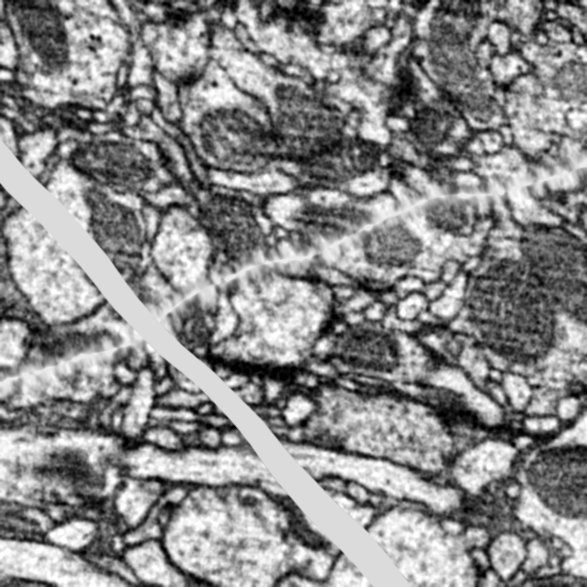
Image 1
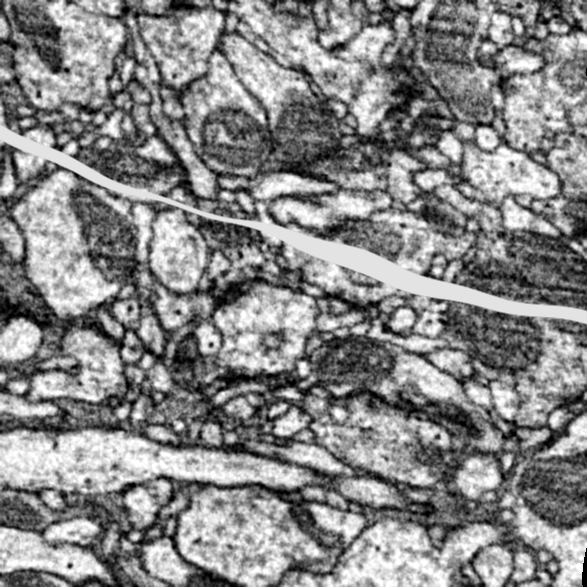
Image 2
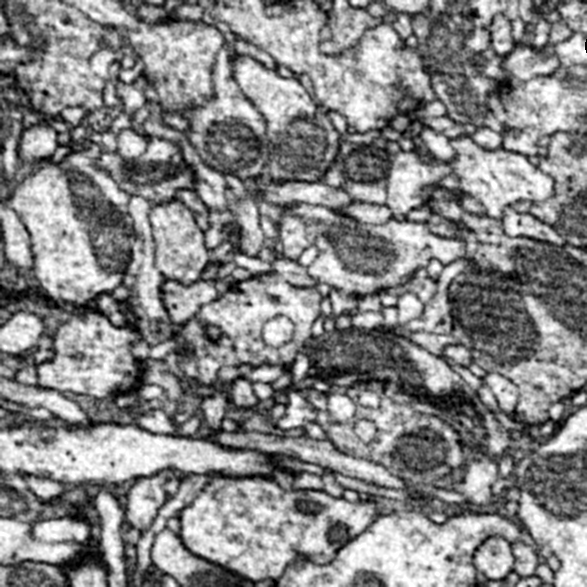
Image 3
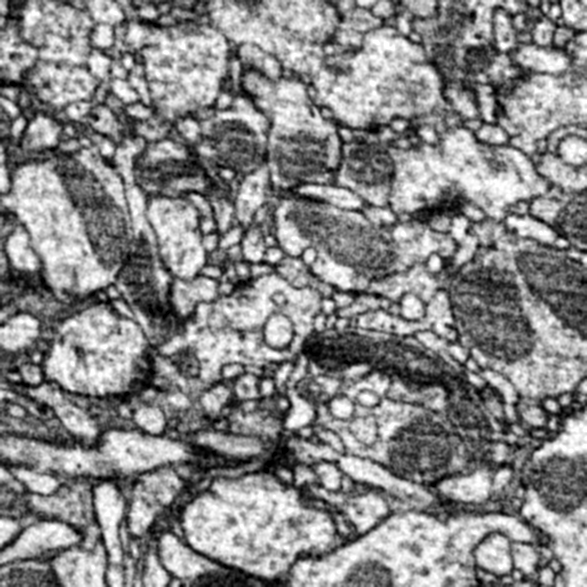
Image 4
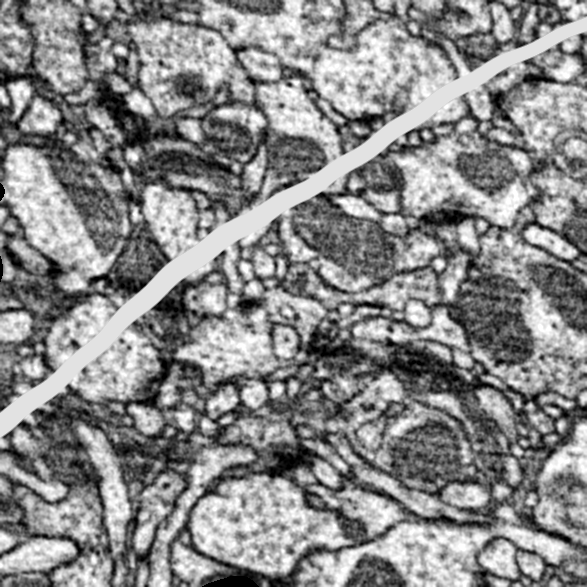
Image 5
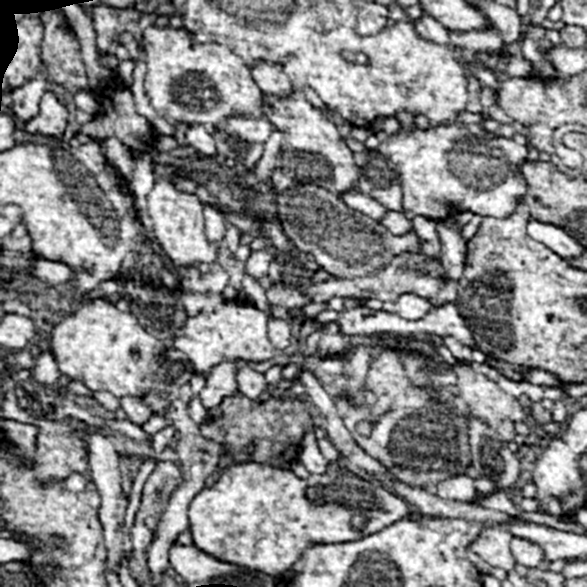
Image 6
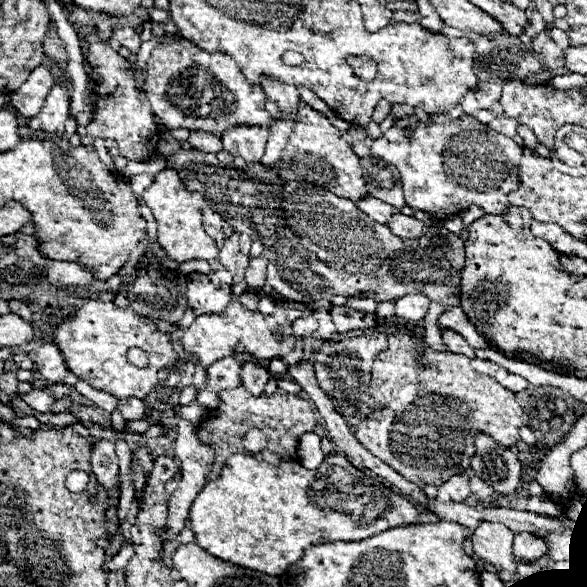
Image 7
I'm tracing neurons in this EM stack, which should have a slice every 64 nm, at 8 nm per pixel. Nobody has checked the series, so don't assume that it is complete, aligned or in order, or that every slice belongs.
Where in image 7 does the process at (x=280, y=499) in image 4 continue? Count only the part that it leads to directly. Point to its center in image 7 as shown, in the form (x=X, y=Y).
(x=258, y=516)

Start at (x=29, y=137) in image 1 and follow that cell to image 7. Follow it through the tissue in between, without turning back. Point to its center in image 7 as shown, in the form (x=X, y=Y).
(x=56, y=111)

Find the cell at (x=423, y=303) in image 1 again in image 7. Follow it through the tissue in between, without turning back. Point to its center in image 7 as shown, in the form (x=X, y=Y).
(x=413, y=308)

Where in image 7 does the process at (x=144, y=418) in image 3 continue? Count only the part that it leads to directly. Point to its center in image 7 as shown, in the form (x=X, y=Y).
(x=133, y=409)

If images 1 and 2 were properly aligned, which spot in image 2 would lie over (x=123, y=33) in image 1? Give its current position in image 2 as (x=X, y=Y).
(x=121, y=30)

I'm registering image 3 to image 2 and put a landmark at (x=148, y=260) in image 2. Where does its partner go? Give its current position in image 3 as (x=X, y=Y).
(x=149, y=258)

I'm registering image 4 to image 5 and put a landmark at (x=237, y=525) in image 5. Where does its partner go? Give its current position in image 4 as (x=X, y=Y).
(x=236, y=523)

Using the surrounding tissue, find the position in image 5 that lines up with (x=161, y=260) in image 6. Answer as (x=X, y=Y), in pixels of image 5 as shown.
(x=156, y=253)

